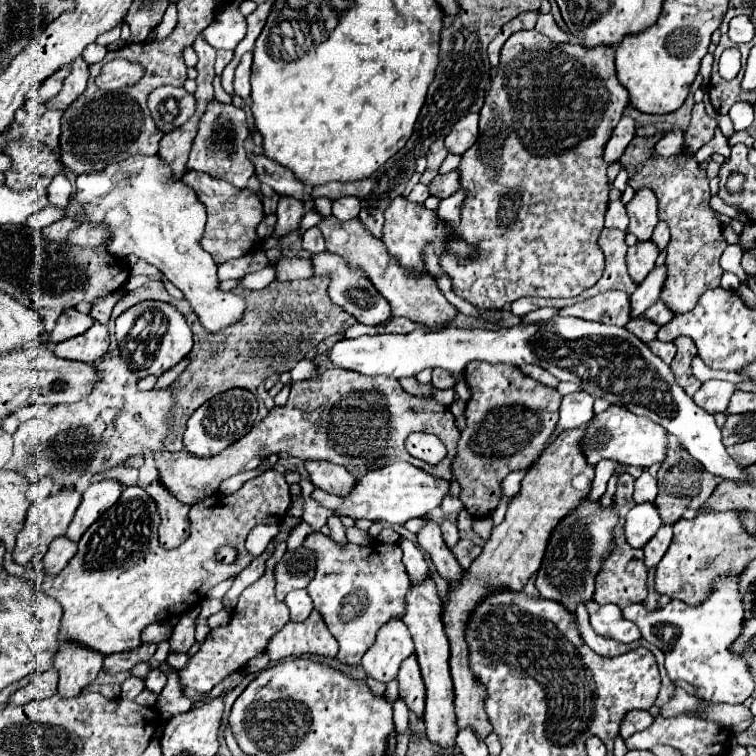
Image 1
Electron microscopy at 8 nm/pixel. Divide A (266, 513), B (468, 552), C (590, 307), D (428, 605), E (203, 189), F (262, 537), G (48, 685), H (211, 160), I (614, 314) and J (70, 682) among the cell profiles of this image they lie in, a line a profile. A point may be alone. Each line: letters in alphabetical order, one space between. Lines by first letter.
A
B
C I
D
E
F
G
H
J

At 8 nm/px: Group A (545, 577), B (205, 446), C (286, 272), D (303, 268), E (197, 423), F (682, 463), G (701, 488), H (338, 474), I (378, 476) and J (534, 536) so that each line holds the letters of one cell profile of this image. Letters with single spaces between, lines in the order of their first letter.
A
B E
C D
F G
H
I
J

